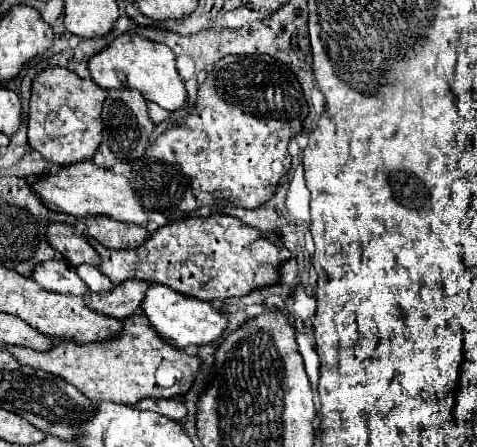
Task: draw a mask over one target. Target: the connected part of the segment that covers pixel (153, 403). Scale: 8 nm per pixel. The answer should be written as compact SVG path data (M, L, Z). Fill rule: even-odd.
M142 399L134 407L144 409L144 411L156 411L158 415L164 415L176 421L182 421L186 417L186 407L182 405L180 399L178 401L176 399Z

